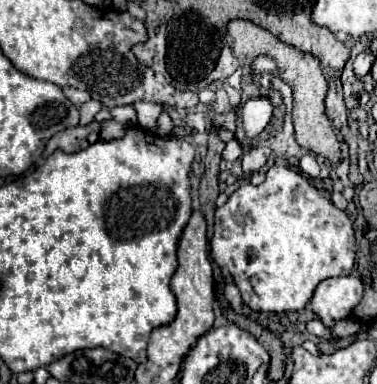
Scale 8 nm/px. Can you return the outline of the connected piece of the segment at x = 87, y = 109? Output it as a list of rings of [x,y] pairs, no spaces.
[[[91,100],[91,102],[85,102],[81,108],[79,108],[79,124],[81,126],[85,126],[85,124],[89,124],[91,120],[93,120],[93,116],[97,114],[101,110],[101,104],[97,102],[97,100]]]

